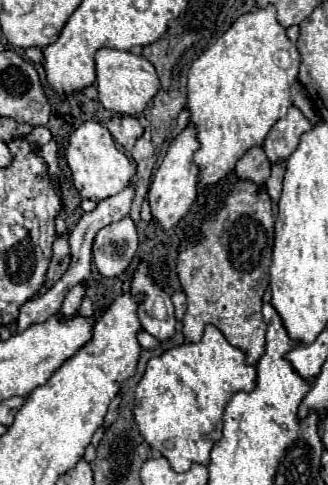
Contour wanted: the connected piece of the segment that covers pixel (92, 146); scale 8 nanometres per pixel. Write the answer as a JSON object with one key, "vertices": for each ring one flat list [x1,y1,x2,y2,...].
{"vertices":[[95,121,83,123,71,135,67,147,67,163,71,167,73,185,79,191,79,195,93,201,101,201,123,191,131,183,131,177,135,177,137,167,137,163,125,155,125,149,113,139,109,129]]}

